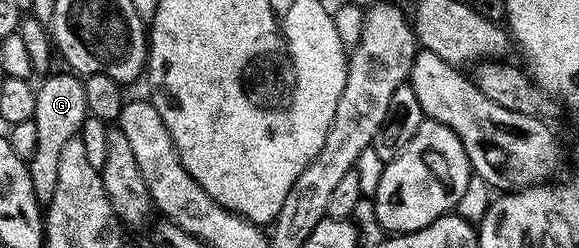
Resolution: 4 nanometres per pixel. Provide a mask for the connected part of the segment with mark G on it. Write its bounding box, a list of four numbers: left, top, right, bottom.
[27,73,88,205]

